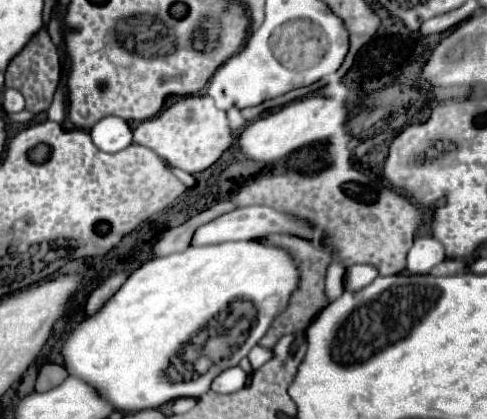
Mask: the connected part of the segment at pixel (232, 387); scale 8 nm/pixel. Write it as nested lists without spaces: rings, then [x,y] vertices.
[[[240,367],[226,369],[214,379],[212,391],[216,391],[216,393],[234,393],[234,391],[238,391],[246,385],[246,379],[248,379],[248,375]]]

